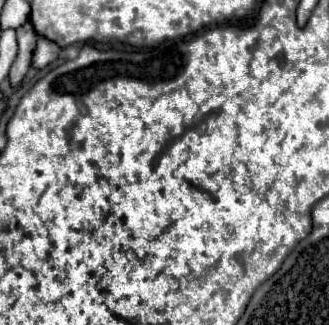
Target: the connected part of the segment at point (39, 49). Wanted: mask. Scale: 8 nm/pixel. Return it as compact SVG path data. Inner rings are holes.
M38 37L38 45L34 49L34 55L32 55L32 63L30 65L34 69L44 69L52 61L56 61L58 55L60 55L60 47L54 41L48 41L44 37Z

